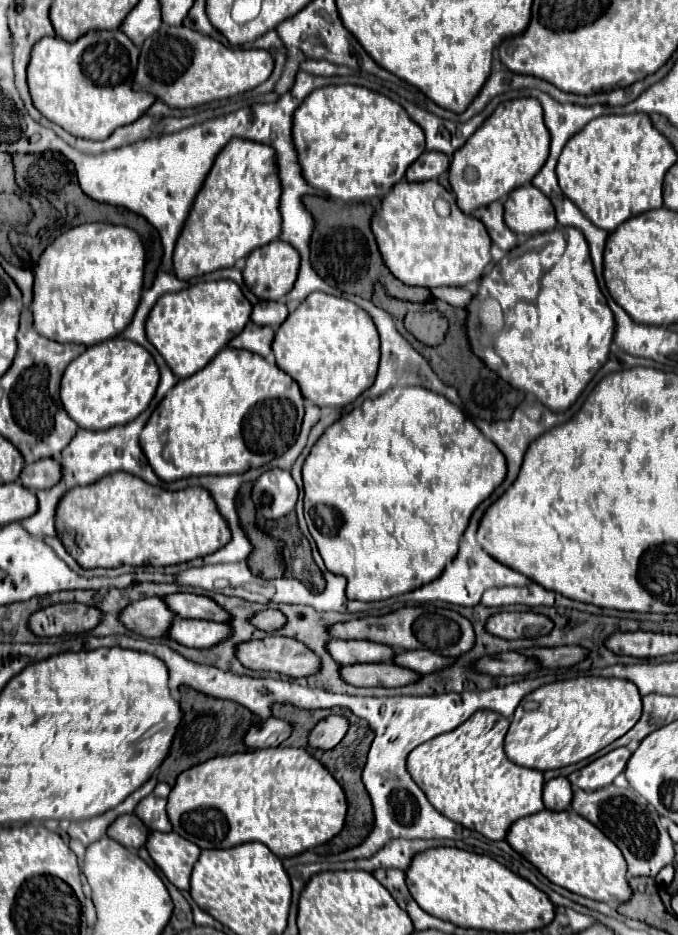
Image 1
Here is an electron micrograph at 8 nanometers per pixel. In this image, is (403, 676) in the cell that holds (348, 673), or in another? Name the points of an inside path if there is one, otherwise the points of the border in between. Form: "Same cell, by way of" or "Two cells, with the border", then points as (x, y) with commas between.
Same cell, by way of (375, 670)

